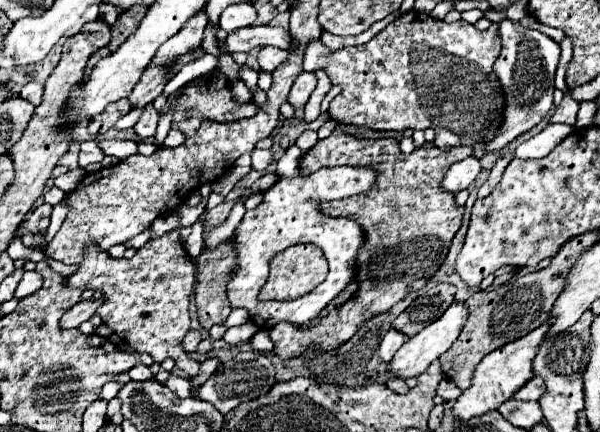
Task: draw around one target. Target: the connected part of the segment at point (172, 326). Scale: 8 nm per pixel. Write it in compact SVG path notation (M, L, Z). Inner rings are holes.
M171 231L143 245L133 259L113 259L107 253L89 249L85 261L79 263L79 273L67 277L67 283L79 289L101 289L105 305L97 315L101 315L103 323L107 323L135 351L149 353L155 363L163 363L171 357L177 361L177 367L191 377L199 373L197 361L183 359L183 339L189 331L189 295L195 283L195 267L183 247L179 231Z

